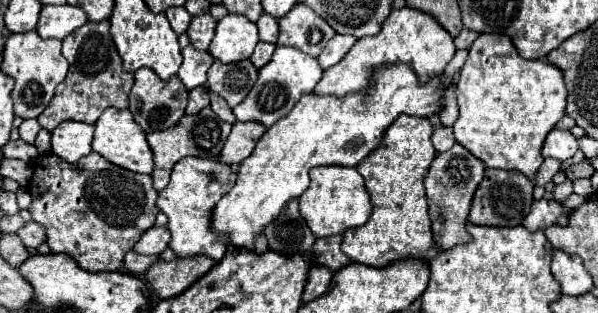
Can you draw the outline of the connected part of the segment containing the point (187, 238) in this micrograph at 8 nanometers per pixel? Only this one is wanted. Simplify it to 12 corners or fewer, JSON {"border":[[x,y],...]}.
{"border":[[220,159],[174,165],[158,209],[178,257],[224,257],[212,209],[234,187]]}

